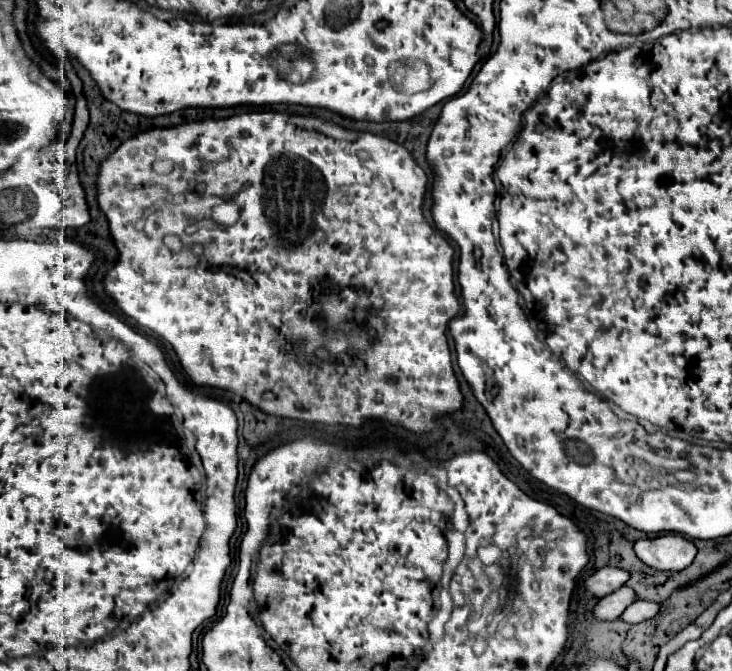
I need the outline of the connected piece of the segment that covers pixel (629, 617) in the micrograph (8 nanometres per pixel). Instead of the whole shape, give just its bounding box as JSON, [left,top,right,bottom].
[619,600,659,624]

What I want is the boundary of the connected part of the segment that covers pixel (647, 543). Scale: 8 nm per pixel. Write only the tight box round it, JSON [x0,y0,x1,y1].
[633,534,697,570]

